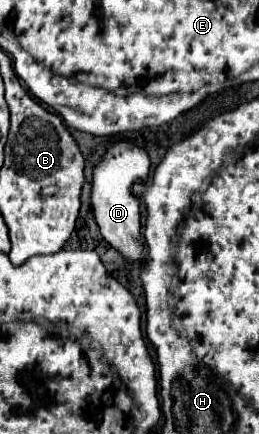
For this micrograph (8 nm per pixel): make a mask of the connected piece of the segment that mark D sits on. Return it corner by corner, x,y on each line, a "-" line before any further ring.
120,140
120,142
112,144
104,152
104,156
94,166
94,172
92,172
92,208
94,208
96,222
100,226
100,232
102,232
104,240
110,246
114,246
116,250
120,250
124,254
124,258
128,258
128,260
142,260
142,254
144,254
144,246
140,240
140,202
132,194
130,188
136,180
146,180
148,172
150,172
150,158
148,158
146,150
136,146
134,142
128,142
128,140

